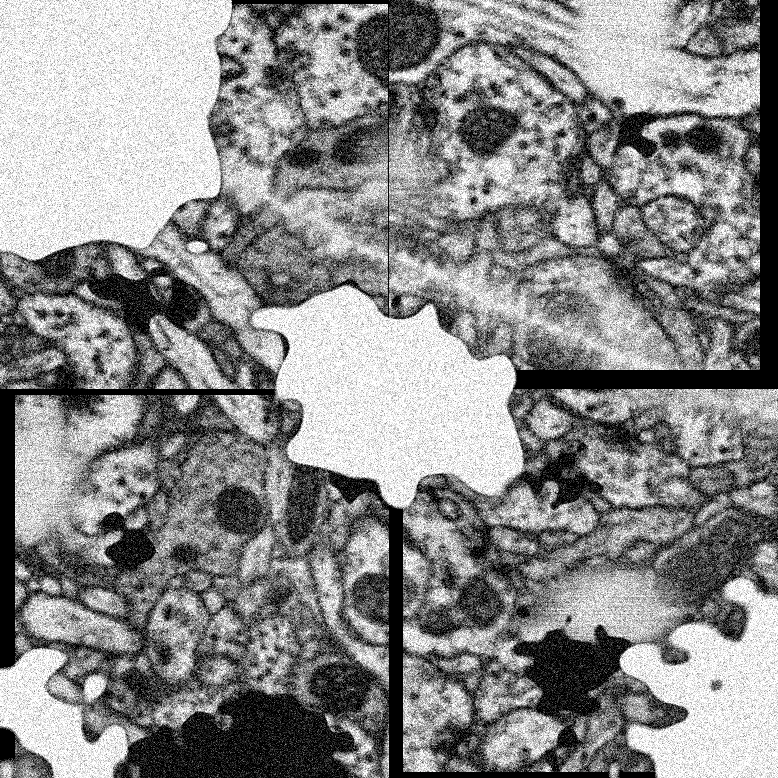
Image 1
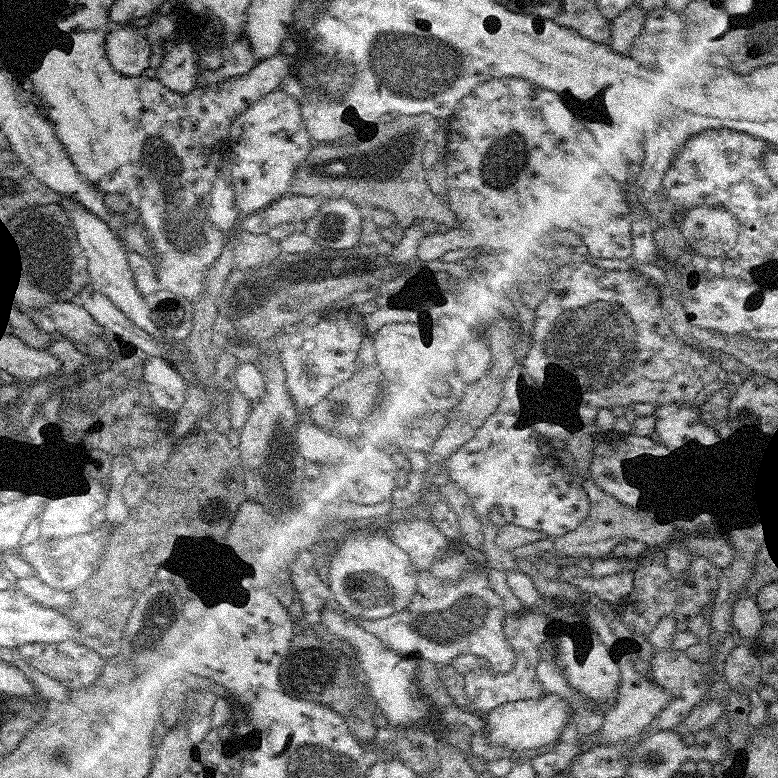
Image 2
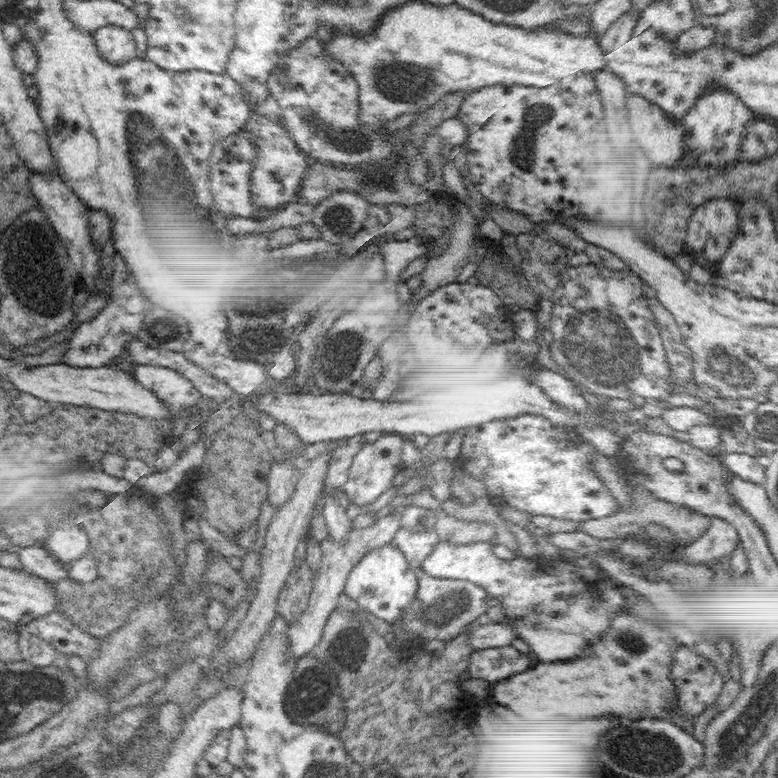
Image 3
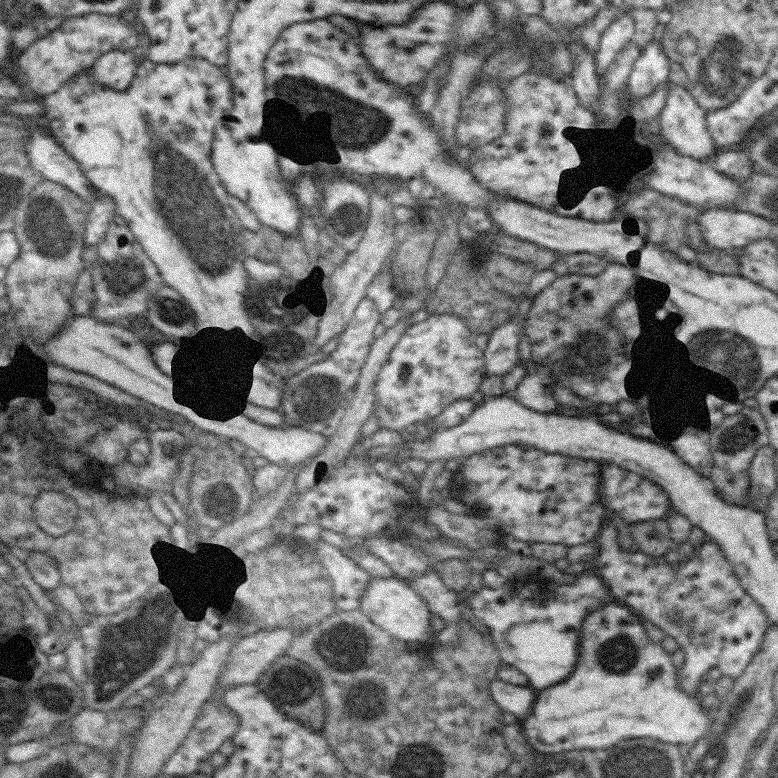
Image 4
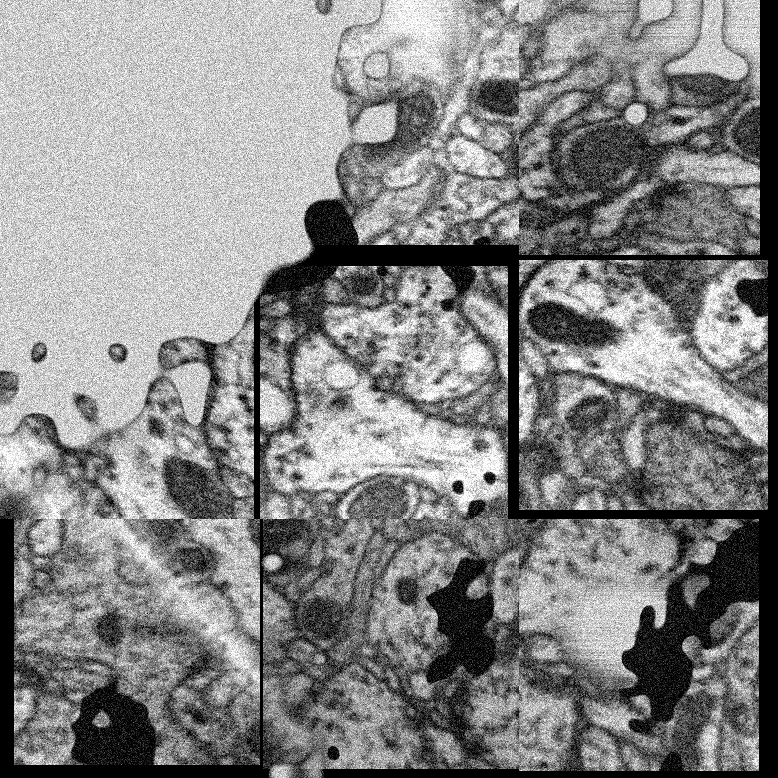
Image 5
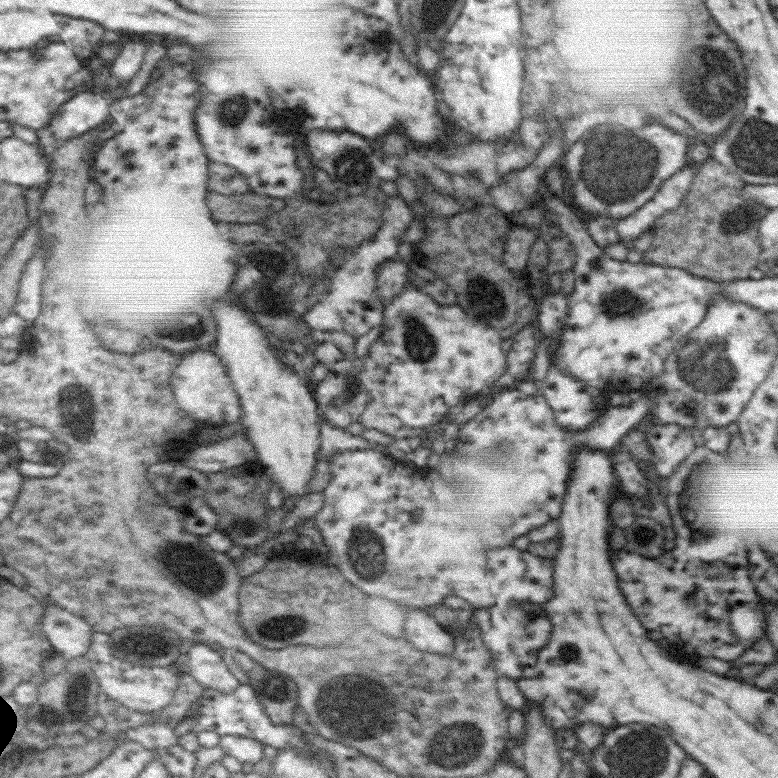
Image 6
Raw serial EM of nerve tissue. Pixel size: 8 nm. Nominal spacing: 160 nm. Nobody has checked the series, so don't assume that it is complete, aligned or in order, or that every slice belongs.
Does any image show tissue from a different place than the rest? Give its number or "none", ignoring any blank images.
none

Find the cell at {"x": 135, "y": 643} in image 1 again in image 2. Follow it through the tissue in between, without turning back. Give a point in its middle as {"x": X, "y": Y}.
{"x": 7, "y": 619}

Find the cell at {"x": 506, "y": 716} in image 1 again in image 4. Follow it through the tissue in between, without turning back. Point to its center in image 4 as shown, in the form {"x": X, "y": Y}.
{"x": 623, "y": 686}

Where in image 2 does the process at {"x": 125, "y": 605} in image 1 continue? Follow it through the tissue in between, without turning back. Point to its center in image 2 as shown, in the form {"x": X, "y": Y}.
{"x": 39, "y": 591}

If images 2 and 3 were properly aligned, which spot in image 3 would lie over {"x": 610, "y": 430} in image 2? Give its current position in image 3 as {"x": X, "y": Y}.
{"x": 630, "y": 426}

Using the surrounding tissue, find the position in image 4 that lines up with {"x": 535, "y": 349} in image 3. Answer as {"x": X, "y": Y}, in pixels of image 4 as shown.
{"x": 505, "y": 373}

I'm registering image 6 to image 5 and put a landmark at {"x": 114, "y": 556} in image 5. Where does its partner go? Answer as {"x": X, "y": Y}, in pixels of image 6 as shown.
{"x": 82, "y": 315}

